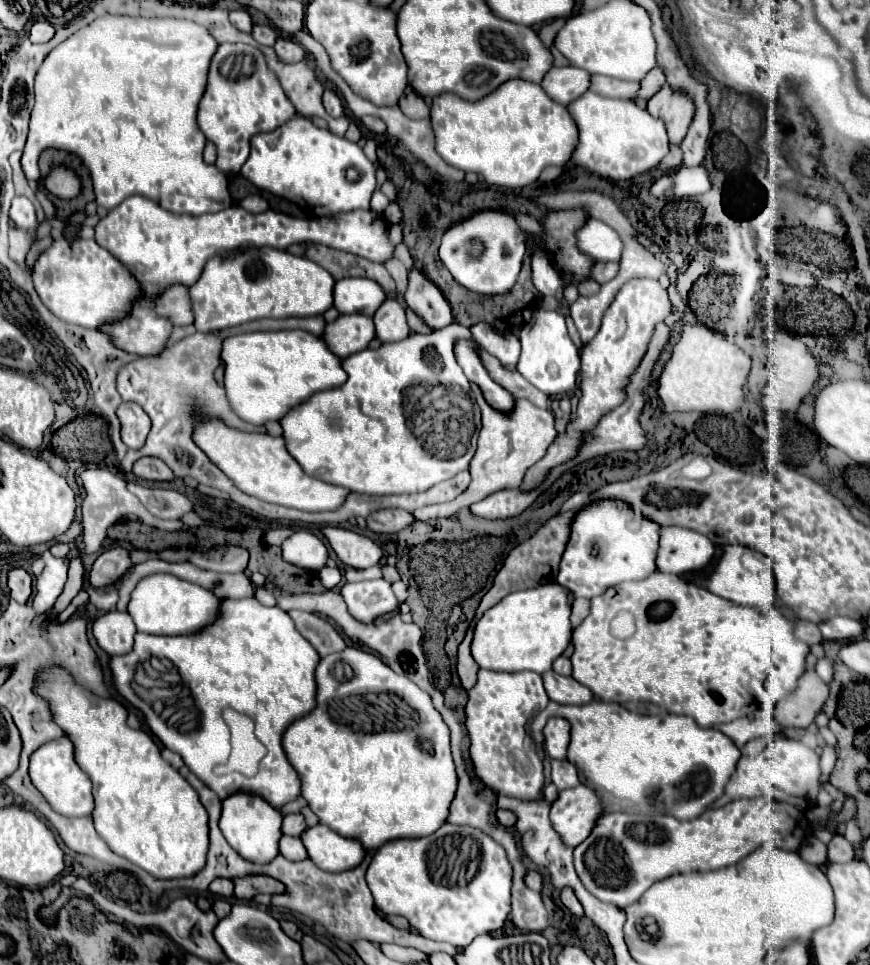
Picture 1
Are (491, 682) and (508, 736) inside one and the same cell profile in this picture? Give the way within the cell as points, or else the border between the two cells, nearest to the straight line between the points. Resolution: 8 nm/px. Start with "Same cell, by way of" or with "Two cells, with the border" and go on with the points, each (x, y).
Same cell, by way of (512, 692)

